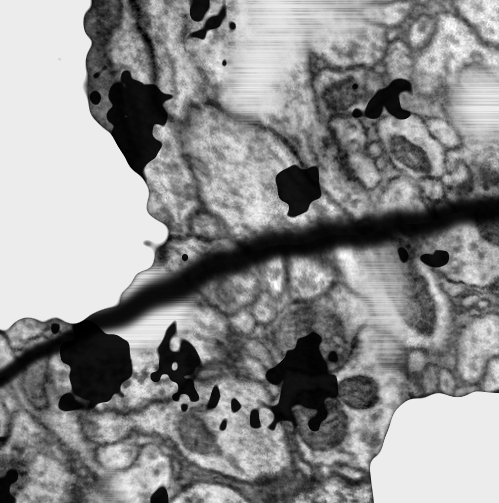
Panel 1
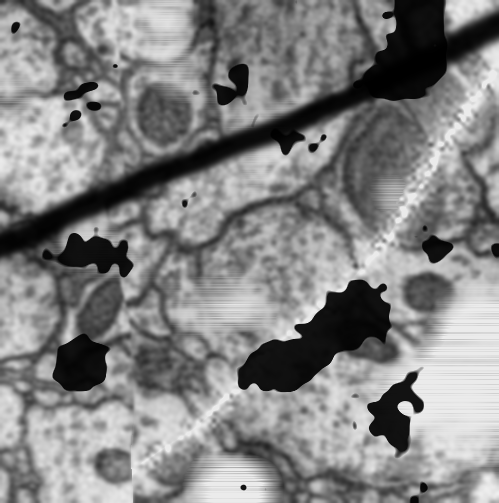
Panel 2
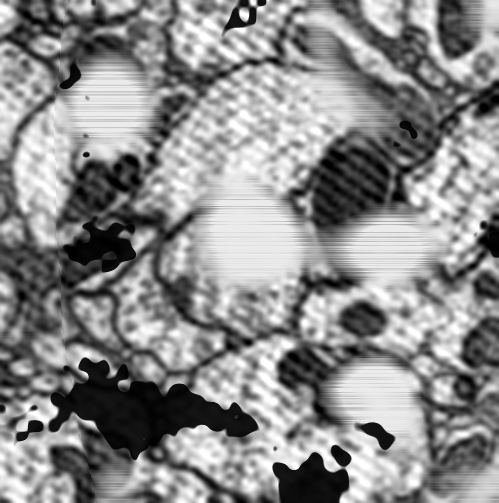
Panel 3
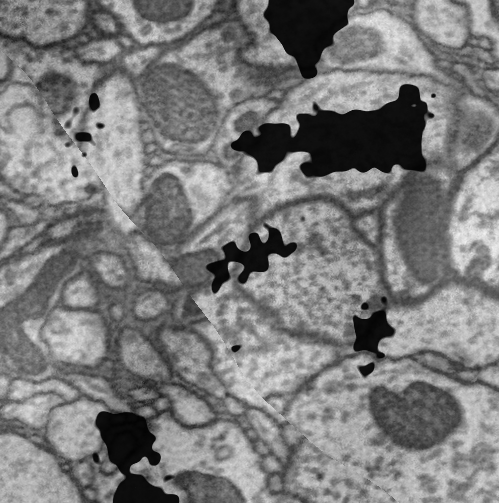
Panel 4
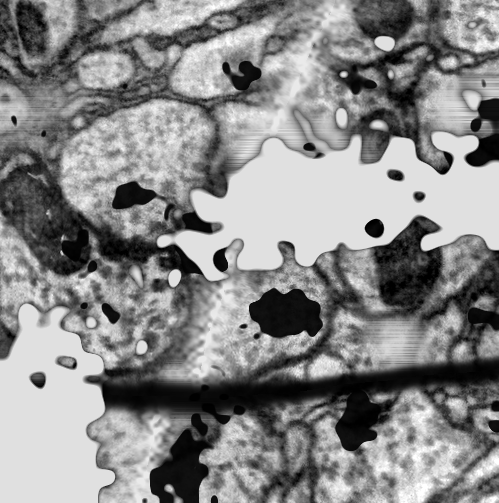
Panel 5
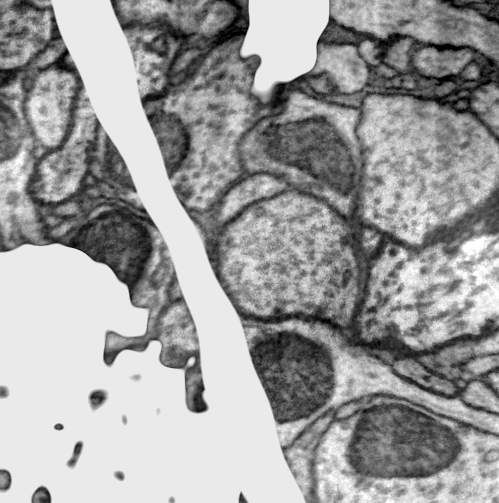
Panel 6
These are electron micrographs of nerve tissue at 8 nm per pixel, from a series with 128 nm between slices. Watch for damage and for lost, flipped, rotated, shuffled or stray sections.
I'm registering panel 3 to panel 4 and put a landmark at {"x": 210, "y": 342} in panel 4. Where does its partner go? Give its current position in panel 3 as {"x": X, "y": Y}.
{"x": 107, "y": 294}

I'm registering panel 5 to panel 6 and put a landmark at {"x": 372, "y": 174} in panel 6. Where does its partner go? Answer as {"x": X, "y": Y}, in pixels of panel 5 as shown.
{"x": 181, "y": 187}

